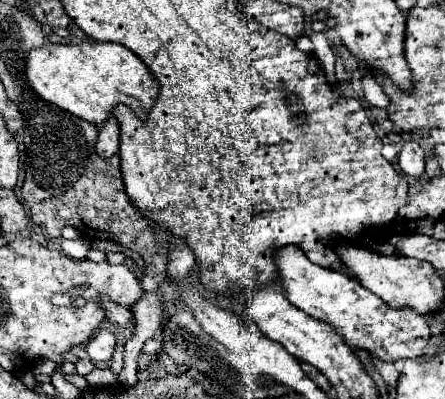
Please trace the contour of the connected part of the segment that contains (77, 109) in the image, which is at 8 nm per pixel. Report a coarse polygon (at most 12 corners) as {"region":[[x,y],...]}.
{"region":[[45,43],[27,85],[95,125],[141,119],[157,81],[119,43]]}

